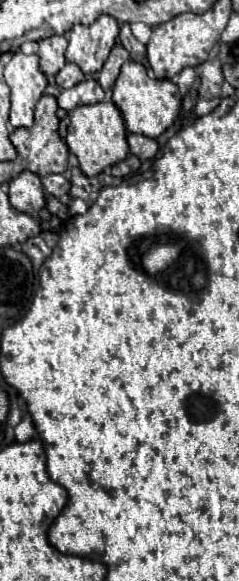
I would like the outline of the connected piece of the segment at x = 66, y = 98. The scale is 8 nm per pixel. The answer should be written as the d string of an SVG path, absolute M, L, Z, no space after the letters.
M69 88L69 90L63 90L59 96L57 96L57 102L63 110L73 110L79 106L79 94L75 88Z

